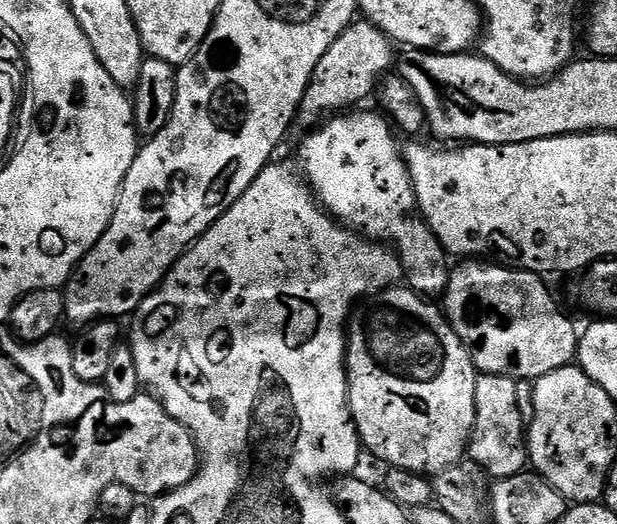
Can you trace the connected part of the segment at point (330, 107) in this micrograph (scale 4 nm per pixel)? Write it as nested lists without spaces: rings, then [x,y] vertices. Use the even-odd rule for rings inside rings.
[[[364,19],[354,20],[349,25],[339,39],[335,41],[327,49],[327,55],[323,55],[323,59],[319,61],[319,67],[313,72],[313,77],[309,80],[307,91],[301,100],[301,106],[297,108],[296,124],[302,125],[305,131],[312,130],[314,127],[320,126],[326,119],[340,114],[342,111],[348,110],[350,107],[357,107],[365,96],[372,94],[376,90],[379,82],[390,72],[389,69],[394,68],[395,57],[393,61],[394,42],[389,40],[389,36],[379,27],[375,27],[371,22]]]

